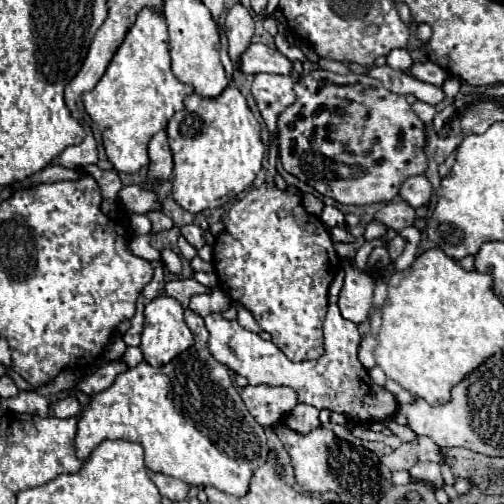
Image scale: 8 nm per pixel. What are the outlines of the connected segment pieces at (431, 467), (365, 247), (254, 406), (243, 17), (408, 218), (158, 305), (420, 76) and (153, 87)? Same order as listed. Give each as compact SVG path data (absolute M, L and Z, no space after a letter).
M418 461L412 469L410 475L418 481L428 481L432 485L442 485L442 477L440 477L440 467L438 463L430 463L430 461Z
M381 238L374 239L374 241L365 241L364 244L357 250L354 257L354 263L359 270L365 270L368 257L374 249L380 245L386 245L386 242Z
M248 385L242 389L242 401L248 411L260 425L274 425L284 413L294 409L298 401L298 393L290 387L270 387L270 385Z
M234 5L226 15L226 37L228 37L228 53L234 63L240 61L242 53L250 47L250 39L254 35L254 21L248 9L242 5Z
M400 201L400 203L386 203L376 215L376 221L380 221L386 229L394 229L394 231L402 231L404 227L414 223L414 209Z
M160 295L160 297L152 299L146 305L146 309L144 309L144 331L142 331L140 349L144 353L144 359L152 367L166 365L170 359L180 355L182 351L186 351L192 343L194 343L194 337L192 337L192 331L188 329L186 321L184 321L184 307L180 305L180 301L176 301L170 295Z
M416 61L416 63L412 63L408 73L412 77L416 77L418 81L432 83L436 87L442 87L442 83L446 79L446 71L440 65L434 65L432 61Z
M144 7L128 29L122 45L114 53L98 85L82 95L92 125L102 133L108 161L120 173L136 173L148 165L148 141L168 125L168 119L184 109L184 97L194 93L190 85L180 83L170 69L168 29L160 11Z

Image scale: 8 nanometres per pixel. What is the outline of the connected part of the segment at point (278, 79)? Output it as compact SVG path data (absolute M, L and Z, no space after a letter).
M258 73L252 83L252 97L260 109L260 115L270 131L270 149L274 149L276 139L276 119L280 113L296 101L294 79L286 75Z

